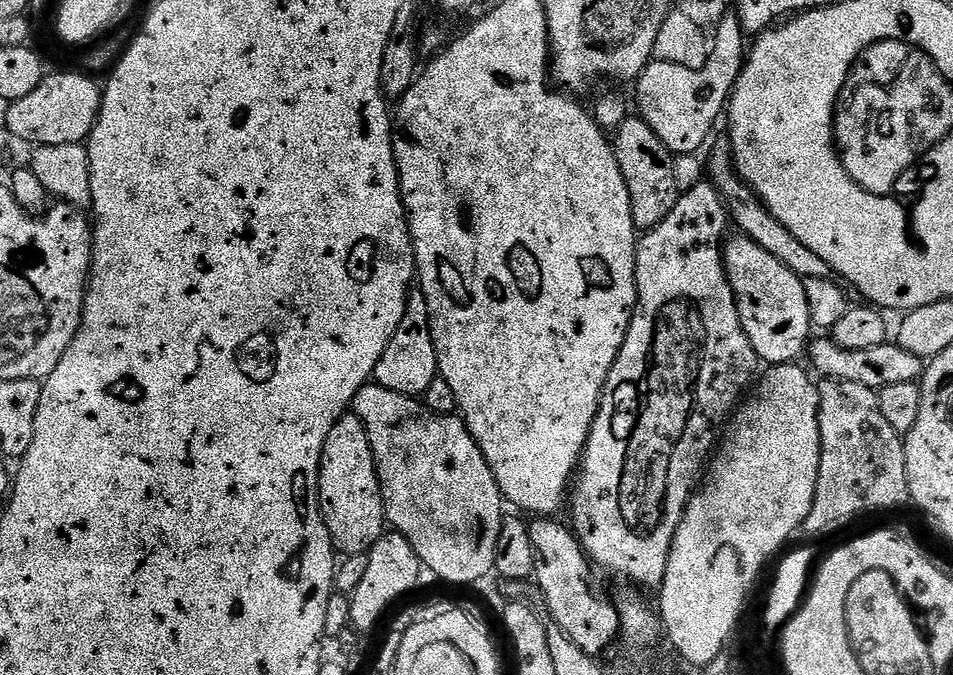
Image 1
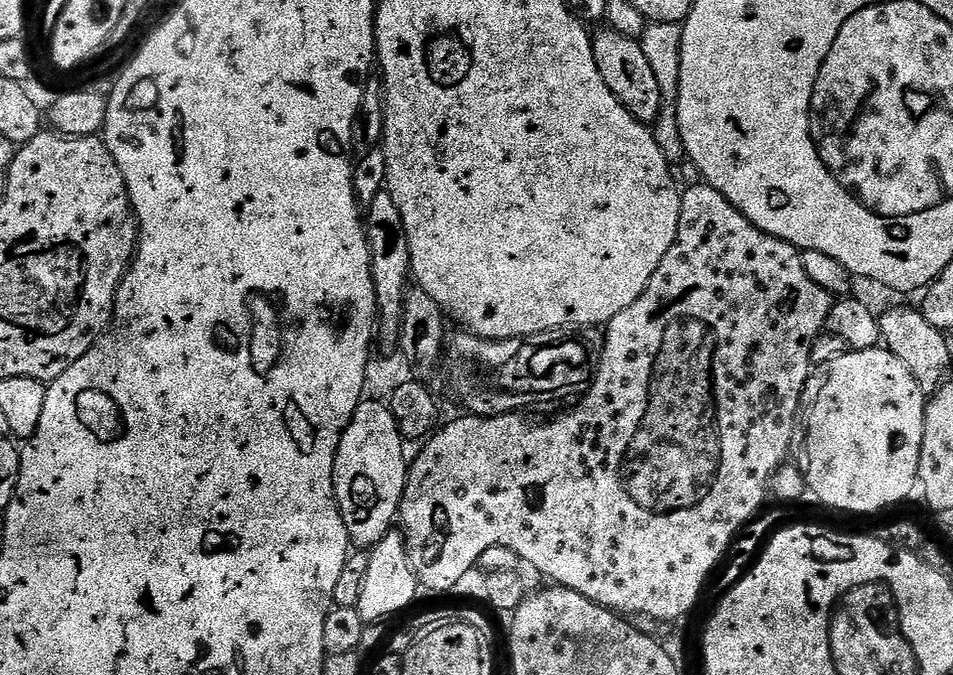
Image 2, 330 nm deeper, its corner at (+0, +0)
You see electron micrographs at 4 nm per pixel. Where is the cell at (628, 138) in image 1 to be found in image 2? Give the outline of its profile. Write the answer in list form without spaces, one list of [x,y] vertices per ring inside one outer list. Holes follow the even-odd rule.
[[[607,26],[601,28],[600,33],[592,36],[592,49],[594,62],[598,66],[598,74],[602,74],[602,82],[610,86],[618,102],[626,106],[626,110],[635,120],[649,126],[655,125],[664,103],[658,86],[658,78],[654,78],[654,69],[646,59],[646,50],[642,50],[639,40],[626,38],[626,34],[618,34]]]

